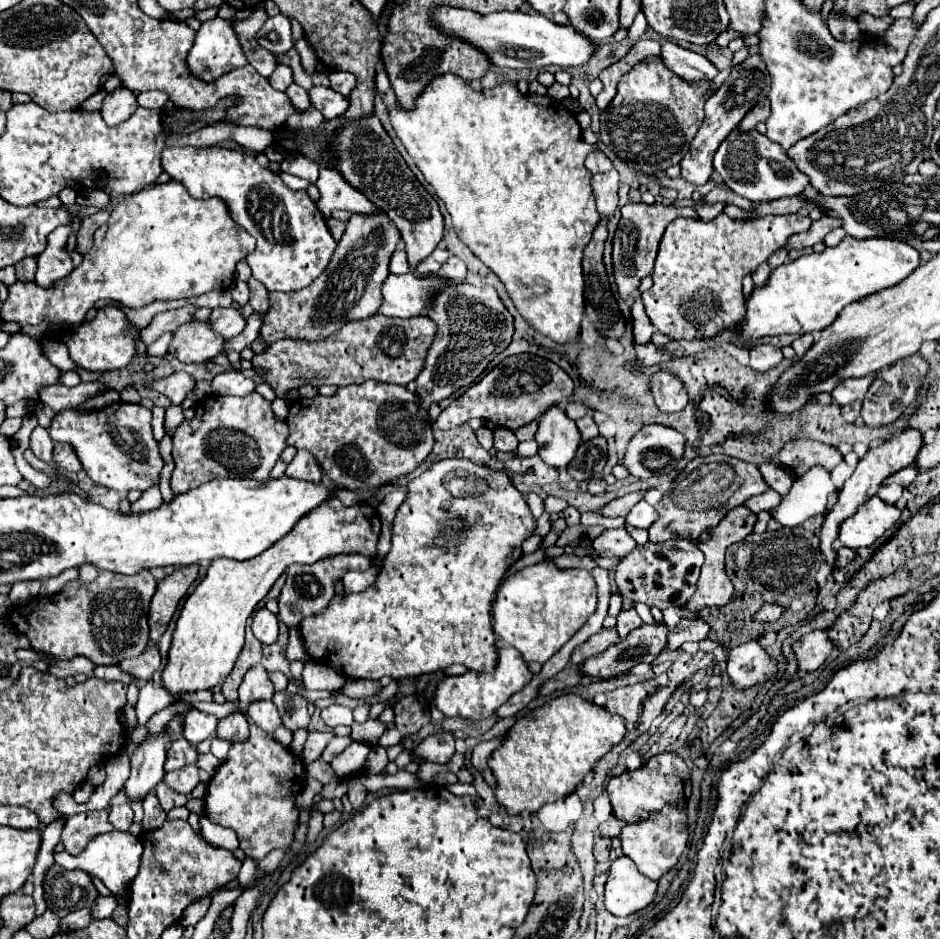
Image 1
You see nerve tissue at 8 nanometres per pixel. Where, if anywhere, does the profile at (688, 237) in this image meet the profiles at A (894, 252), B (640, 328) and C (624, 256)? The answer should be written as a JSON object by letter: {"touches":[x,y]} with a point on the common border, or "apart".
{"A":{"touches":[745,313]},"B":{"touches":[647,315]},"C":{"touches":[662,236]}}

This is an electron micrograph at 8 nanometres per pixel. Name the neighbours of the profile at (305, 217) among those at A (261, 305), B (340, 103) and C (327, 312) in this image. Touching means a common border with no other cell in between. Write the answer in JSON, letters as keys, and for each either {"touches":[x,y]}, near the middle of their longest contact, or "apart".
{"A":{"touches":[261,283]},"B":"apart","C":{"touches":[313,281]}}

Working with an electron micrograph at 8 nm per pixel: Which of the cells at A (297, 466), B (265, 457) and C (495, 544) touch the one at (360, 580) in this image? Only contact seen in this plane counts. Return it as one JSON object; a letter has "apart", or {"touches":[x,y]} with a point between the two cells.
{"A":"apart","B":"apart","C":{"touches":[360,591]}}

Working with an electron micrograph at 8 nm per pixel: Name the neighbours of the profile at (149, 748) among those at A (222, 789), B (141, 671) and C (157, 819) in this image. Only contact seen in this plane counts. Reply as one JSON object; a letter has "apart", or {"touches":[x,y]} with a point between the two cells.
{"A":"apart","B":"apart","C":{"touches":[147,795]}}

